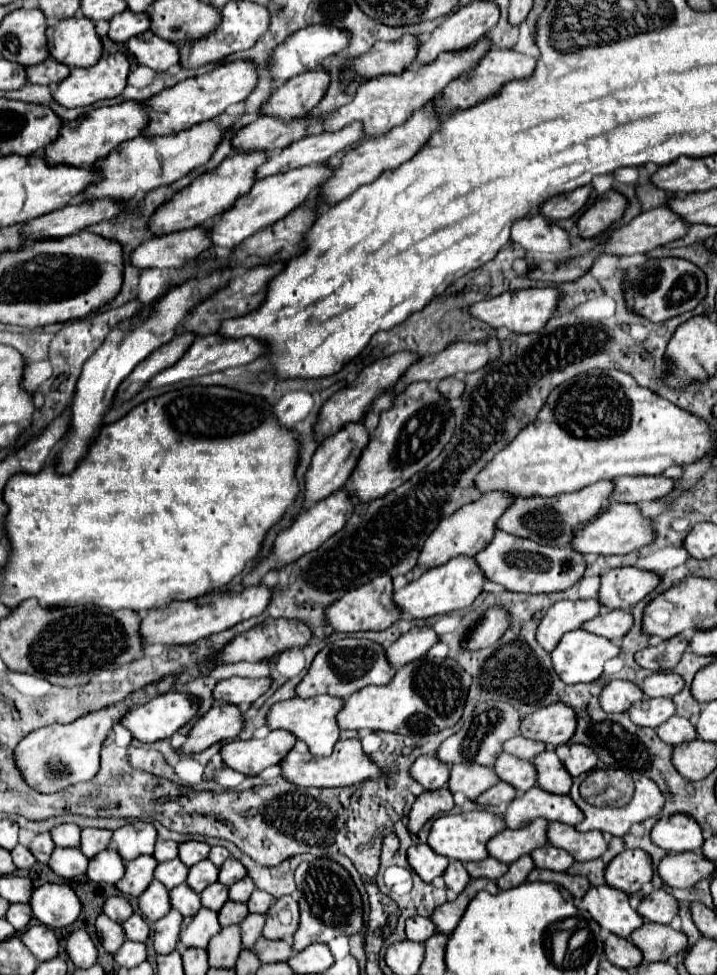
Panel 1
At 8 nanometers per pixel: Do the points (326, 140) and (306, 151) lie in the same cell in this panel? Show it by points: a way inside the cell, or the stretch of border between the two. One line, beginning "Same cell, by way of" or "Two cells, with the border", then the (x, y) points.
Same cell, by way of (313, 140)

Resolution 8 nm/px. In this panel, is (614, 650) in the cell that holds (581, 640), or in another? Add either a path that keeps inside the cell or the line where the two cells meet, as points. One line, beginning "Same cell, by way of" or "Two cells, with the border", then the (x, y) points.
Same cell, by way of (597, 646)

